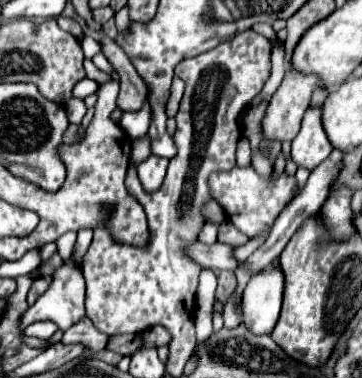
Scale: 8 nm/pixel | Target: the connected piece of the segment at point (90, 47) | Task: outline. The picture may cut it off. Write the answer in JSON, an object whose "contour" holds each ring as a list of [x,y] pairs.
{"contour":[[[84,36],[81,41],[85,58],[92,59],[93,56],[101,52],[101,45],[89,36]]]}

